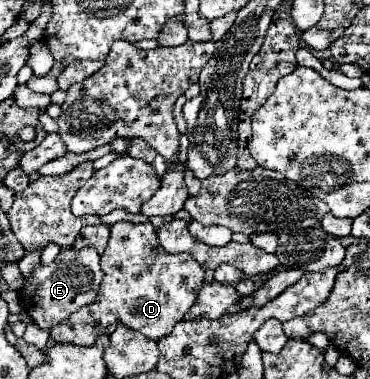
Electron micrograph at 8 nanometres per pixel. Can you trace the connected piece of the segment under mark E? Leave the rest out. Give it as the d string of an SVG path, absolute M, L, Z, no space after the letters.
M62 248L54 262L50 264L38 264L30 278L24 280L24 288L20 290L20 298L24 302L26 312L36 314L36 324L44 330L50 330L54 324L64 322L72 312L76 312L82 306L88 306L94 302L98 288L102 280L100 270L100 256L92 248Z

